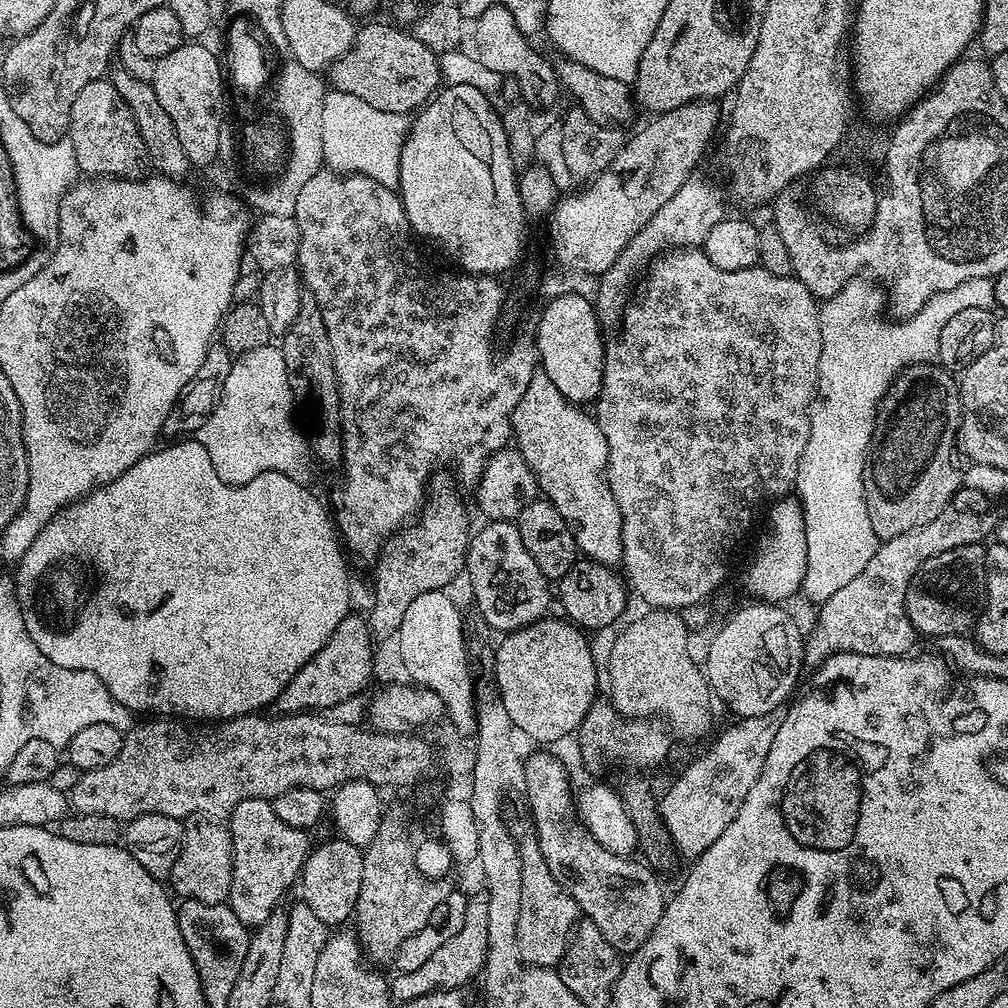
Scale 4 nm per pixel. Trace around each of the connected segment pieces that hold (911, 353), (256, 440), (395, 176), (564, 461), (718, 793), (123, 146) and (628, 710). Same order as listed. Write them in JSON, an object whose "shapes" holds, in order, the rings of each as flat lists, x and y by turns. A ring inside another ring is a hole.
{"shapes":[[[989,277,974,278,973,280,962,282,953,288,946,289,944,292,933,293,916,313,901,319,900,321,902,322,894,322,891,328,880,328,880,324,872,324,872,320,868,320,868,312,860,312,860,308,848,308,848,304,840,304,840,300,836,300,836,304,832,304,832,308,836,308,836,312,832,312,832,324,848,324,848,320,852,320,852,316,856,316,856,320,860,320,860,332,856,332,856,336,848,336,848,340,844,340,844,344,848,344,848,348,852,348,852,356,844,356,844,368,840,368,840,364,836,364,836,352,832,352,832,356,824,356,824,372,818,372,816,375,816,394,811,411,812,425,810,426,810,438,806,442,806,450,802,454,800,465,798,466,798,474,796,475,796,488,798,489,800,504,804,507,804,529,806,530,806,574,804,575,802,585,802,596,805,596,814,606,822,605,832,594,841,590,842,586,846,586,848,582,857,578,858,574,862,574,862,570,866,569,866,564,870,562,870,558,873,558,878,547,874,528,870,526,870,514,868,513,866,498,864,497,866,457,869,455,870,445,874,440,872,427,876,424,876,407,878,409,881,407,884,397,888,395,888,389,892,387,892,381,895,380,909,364,922,364,936,360,936,355,938,354,938,338,942,334,946,322,950,322,950,318,954,318,954,314,958,314,961,310,970,310,970,306,991,309,995,304,996,285]],[[272,342,263,344,233,359,220,400,198,429,200,444,212,453,218,478,227,484,245,484,263,472,284,472,288,476,300,478,308,468,308,460,304,457,306,440,300,437,300,432,292,421,292,384,288,381,290,365,283,347,276,345,275,348,274,345]],[[329,91,322,110,323,163,331,171,368,176,395,189,400,183,401,146,409,126,403,113,378,110,353,95]],[[533,375,512,415,514,444,536,475,539,491,575,529,575,547,589,560,616,566,624,559,622,514,608,485,606,438,596,419,584,412,583,407,571,404,548,376]],[[753,716,751,718,740,718,735,721,716,740,716,745,709,750,705,756,700,756,672,786,672,792,668,792,659,797,660,817,664,821,664,826,669,832,675,851,681,856,684,855,688,862,694,862,707,848,714,846,718,838,734,822,738,810,742,810,742,802,746,794,750,794,750,786,758,782,760,777,760,767,766,762,766,754,774,742,774,738,780,729,780,720,769,718,768,716],[740,764,744,768,752,768,752,772,740,772]],[[108,78,91,80,74,98,74,106,70,110,70,122,66,133,67,140,74,146,76,155,76,166,83,173,95,174,100,178,136,178,149,163,148,151,144,145,142,134,138,134,138,126,134,122,134,114,130,114,130,106,118,94,115,83]],[[648,610,641,620,636,620,616,641,612,644,612,653,608,656,608,684,612,687,610,699,612,705,620,711,620,715,629,718,660,718,656,716,665,716,672,723,672,728,684,740,696,740,699,736,704,736,708,732,708,727,712,724,712,704,714,705,714,696,708,686,705,673,698,665,692,661,692,656,688,653,688,636,690,629,684,624,681,615,672,610]]]}

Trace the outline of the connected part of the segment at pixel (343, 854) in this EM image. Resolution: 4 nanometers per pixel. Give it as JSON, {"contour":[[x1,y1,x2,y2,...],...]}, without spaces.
{"contour":[[336,838,329,844,322,845,317,852,315,849,305,860,302,875,298,880,299,887,304,887,302,903,310,906,310,910,314,910,314,914,318,914,324,924,335,926,355,913,362,886,363,861,363,851,343,838]]}

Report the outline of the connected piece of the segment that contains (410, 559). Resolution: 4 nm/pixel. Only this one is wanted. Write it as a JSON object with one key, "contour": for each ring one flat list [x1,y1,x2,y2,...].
{"contour":[[444,484,438,485,430,496,431,492,418,519,395,532,385,542,384,549,375,561,376,605,372,613,366,616,373,637,395,637,402,626,406,608,414,598,428,591,447,589,447,584,454,583,459,576,461,579,465,571,470,531,464,504,455,490]]}

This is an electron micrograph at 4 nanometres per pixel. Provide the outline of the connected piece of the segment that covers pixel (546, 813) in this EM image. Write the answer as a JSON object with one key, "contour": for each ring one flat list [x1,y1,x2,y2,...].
{"contour":[[548,752,534,753,532,757,524,760,524,776,522,792,528,795,528,808,532,811,532,824,536,827,534,839,542,850,542,858,546,862,548,872,554,874,558,886,562,886,562,890,566,890,566,894,574,898,586,919,594,926,598,926,598,930,602,930,602,938,606,938,610,946,614,946,621,954,638,951,646,942,646,938,654,934,654,926,658,926,664,913,666,895,664,896,663,888,656,881,657,873,651,868,652,873,646,865,639,864,636,858,632,858,627,861,627,864,629,863,627,876,624,873,625,857,609,855,598,843,593,843,592,853,588,853,587,846,578,837,568,833,568,823,574,820,574,789,572,790,568,772,558,757,551,756]]}

